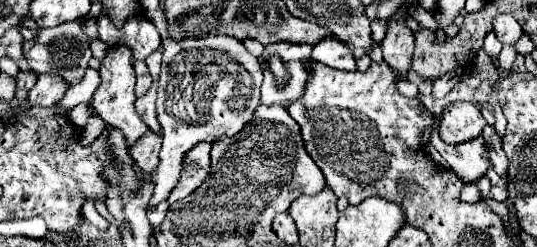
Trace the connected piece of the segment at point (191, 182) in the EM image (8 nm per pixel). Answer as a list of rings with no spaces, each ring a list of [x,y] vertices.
[[[200,142],[190,152],[186,152],[180,180],[174,186],[174,190],[170,192],[166,202],[174,204],[178,200],[186,198],[188,194],[192,194],[208,178],[208,174],[210,174],[210,144]]]

